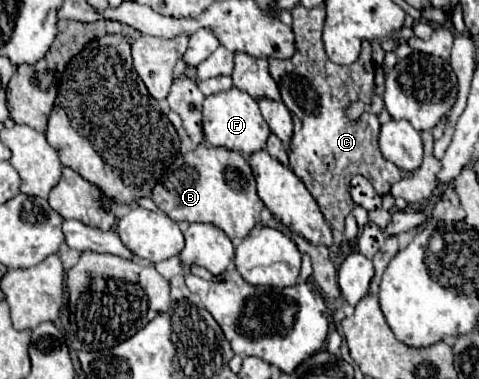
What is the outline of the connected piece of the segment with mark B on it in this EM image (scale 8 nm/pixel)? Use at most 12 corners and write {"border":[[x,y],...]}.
{"border":[[200,145],[152,191],[170,219],[244,239],[262,199],[248,159]]}

